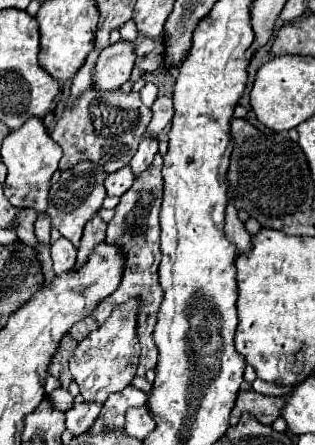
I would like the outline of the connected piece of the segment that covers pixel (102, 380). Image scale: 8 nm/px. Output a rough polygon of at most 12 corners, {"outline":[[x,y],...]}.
{"outline":[[137,302],[113,310],[69,360],[83,400],[137,372]]}

